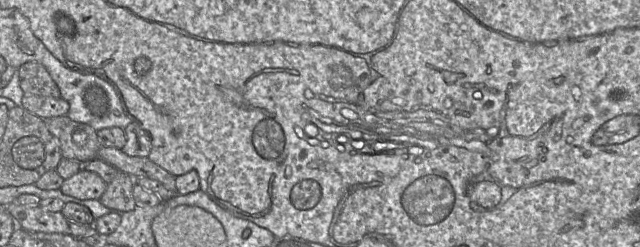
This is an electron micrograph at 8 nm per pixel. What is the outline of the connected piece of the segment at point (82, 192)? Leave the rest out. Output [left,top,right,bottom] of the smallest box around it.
[61,167,107,199]

